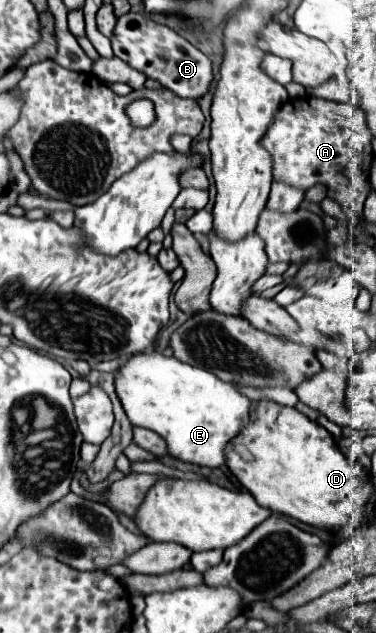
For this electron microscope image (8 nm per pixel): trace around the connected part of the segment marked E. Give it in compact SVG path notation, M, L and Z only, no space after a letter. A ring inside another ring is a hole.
M158 350L130 356L114 372L114 386L132 426L150 428L152 432L160 434L168 444L168 452L174 458L180 458L190 464L208 466L208 468L222 466L224 444L230 442L250 422L250 400L236 390L236 384L222 382L220 378L214 378L214 374L210 374L208 370L194 368L190 364L180 362L178 358L168 358Z

